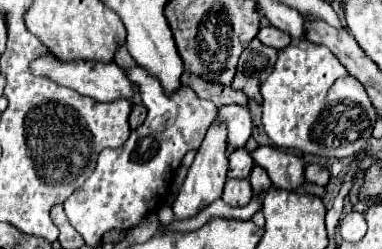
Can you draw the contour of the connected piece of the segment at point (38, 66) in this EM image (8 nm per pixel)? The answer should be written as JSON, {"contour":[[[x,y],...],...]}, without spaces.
{"contour":[[[44,55],[40,59],[36,59],[32,63],[32,73],[36,75],[44,75],[52,81],[56,81],[58,85],[70,87],[74,91],[78,91],[80,95],[88,95],[96,101],[116,101],[116,99],[128,99],[132,101],[136,95],[136,87],[132,85],[132,81],[128,81],[126,73],[116,65],[116,63],[94,63],[94,61],[74,61],[74,63],[62,63],[58,57],[54,55]]]}

